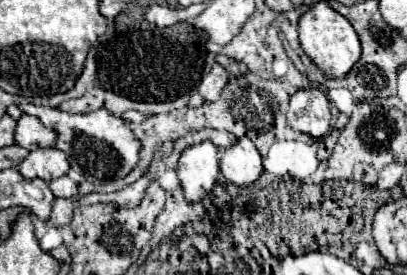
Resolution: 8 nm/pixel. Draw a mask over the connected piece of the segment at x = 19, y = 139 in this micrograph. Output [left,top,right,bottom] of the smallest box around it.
[16,115,56,151]

